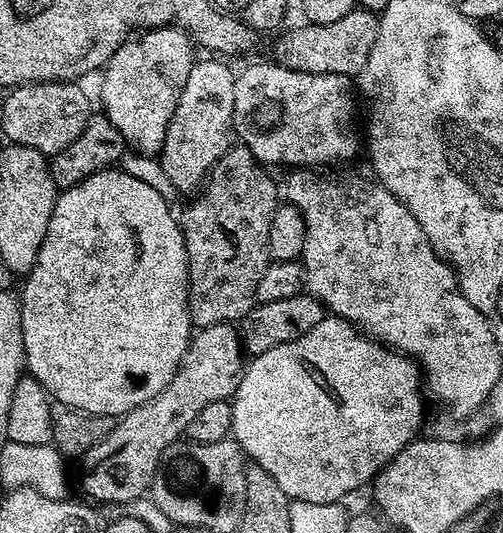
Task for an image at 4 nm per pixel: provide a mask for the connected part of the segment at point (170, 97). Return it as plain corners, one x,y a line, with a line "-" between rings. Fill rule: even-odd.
177,25
150,28
141,36
127,40
118,47
118,51
105,63
106,75
102,78
102,106
104,116
122,133
127,147
133,148
142,156
157,155
166,138
172,116
176,112
178,94
188,80
188,72
196,61
195,43
189,34

